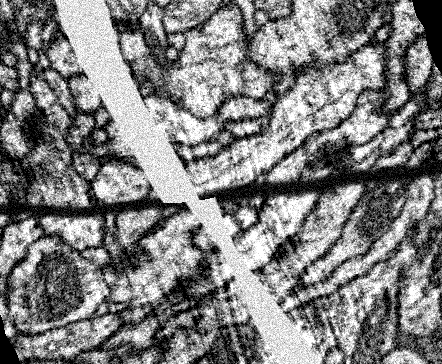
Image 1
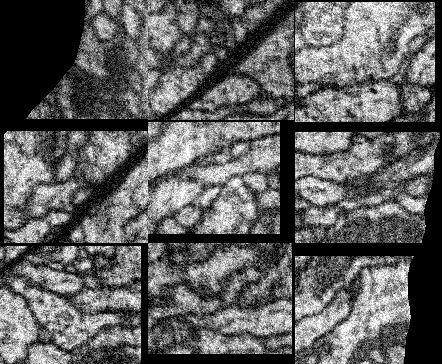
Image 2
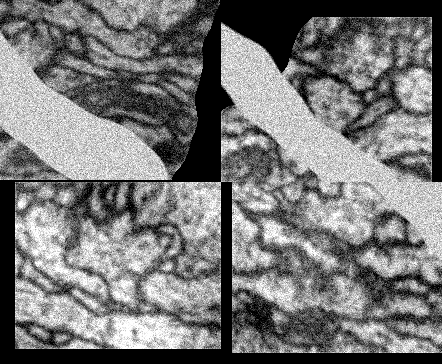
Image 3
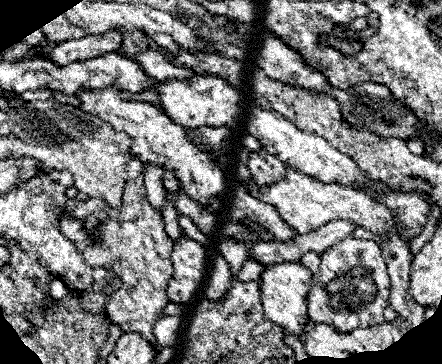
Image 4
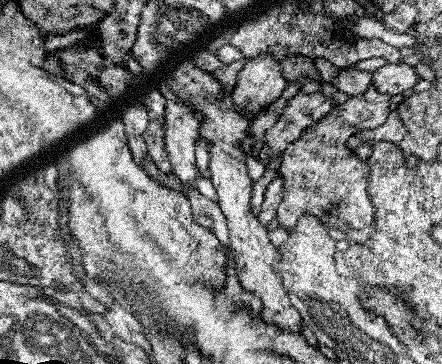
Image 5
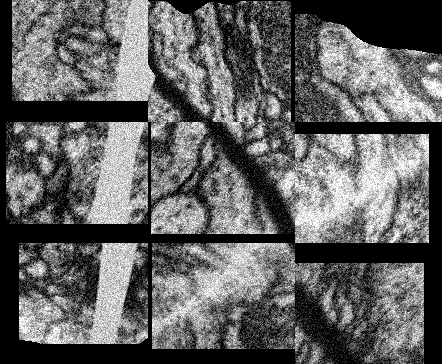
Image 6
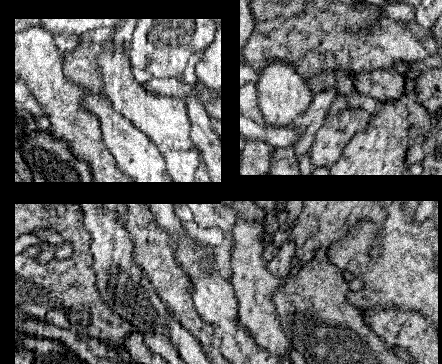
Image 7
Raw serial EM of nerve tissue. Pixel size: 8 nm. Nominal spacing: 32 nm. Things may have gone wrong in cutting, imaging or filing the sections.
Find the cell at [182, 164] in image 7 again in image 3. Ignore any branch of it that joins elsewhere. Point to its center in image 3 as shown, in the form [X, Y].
[390, 231]

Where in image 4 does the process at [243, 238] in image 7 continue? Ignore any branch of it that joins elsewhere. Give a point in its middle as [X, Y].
[156, 139]

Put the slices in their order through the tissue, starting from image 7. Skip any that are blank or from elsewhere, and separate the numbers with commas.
7, 4, 5, 1, 3, 2, 6

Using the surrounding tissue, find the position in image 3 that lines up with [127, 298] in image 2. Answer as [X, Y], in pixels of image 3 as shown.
[310, 250]

